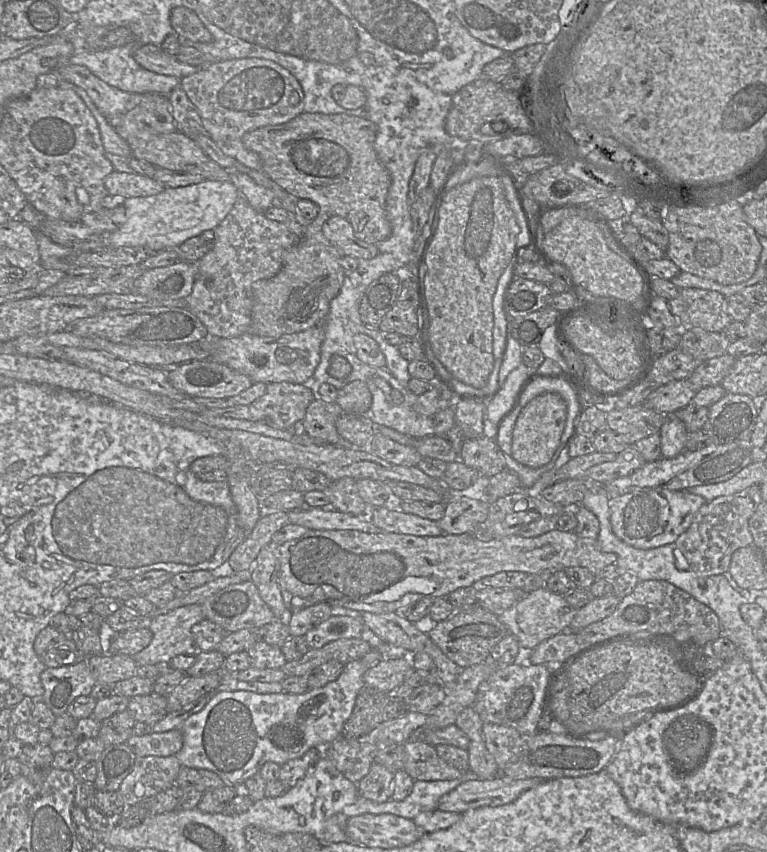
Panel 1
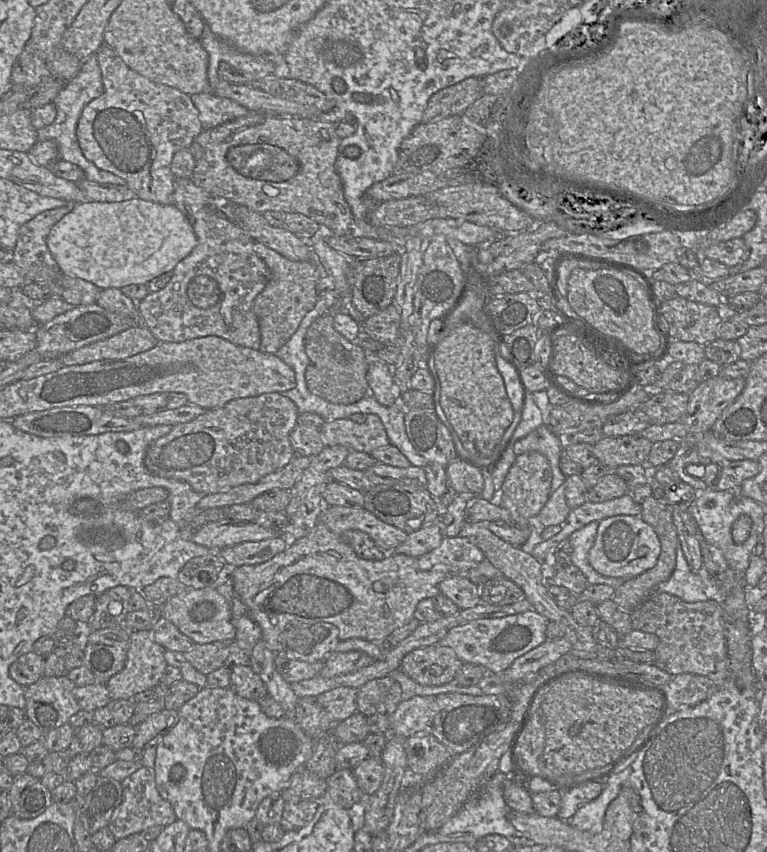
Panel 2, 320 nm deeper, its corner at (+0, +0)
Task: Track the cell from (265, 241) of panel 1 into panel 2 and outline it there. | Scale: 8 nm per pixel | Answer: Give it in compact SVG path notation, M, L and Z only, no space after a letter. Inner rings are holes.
M190 178L175 179L173 204L190 222L198 243L193 251L176 265L171 280L163 289L148 293L137 303L142 323L159 342L184 342L200 337L218 336L235 345L258 350L260 327L253 302L268 284L270 272L254 250L255 240L223 212L218 211L214 197L195 185Z

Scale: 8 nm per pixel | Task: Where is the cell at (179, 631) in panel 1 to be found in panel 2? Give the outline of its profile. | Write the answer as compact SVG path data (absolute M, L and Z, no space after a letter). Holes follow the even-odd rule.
M150 630L130 631L126 664L105 684L111 699L133 699L136 694L158 684L167 667L164 653L165 648L153 640Z

